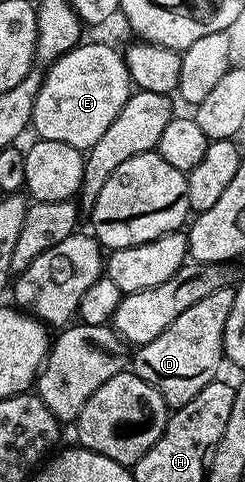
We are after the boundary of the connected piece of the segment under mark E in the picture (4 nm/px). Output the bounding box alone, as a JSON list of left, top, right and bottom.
[31,43,134,150]

